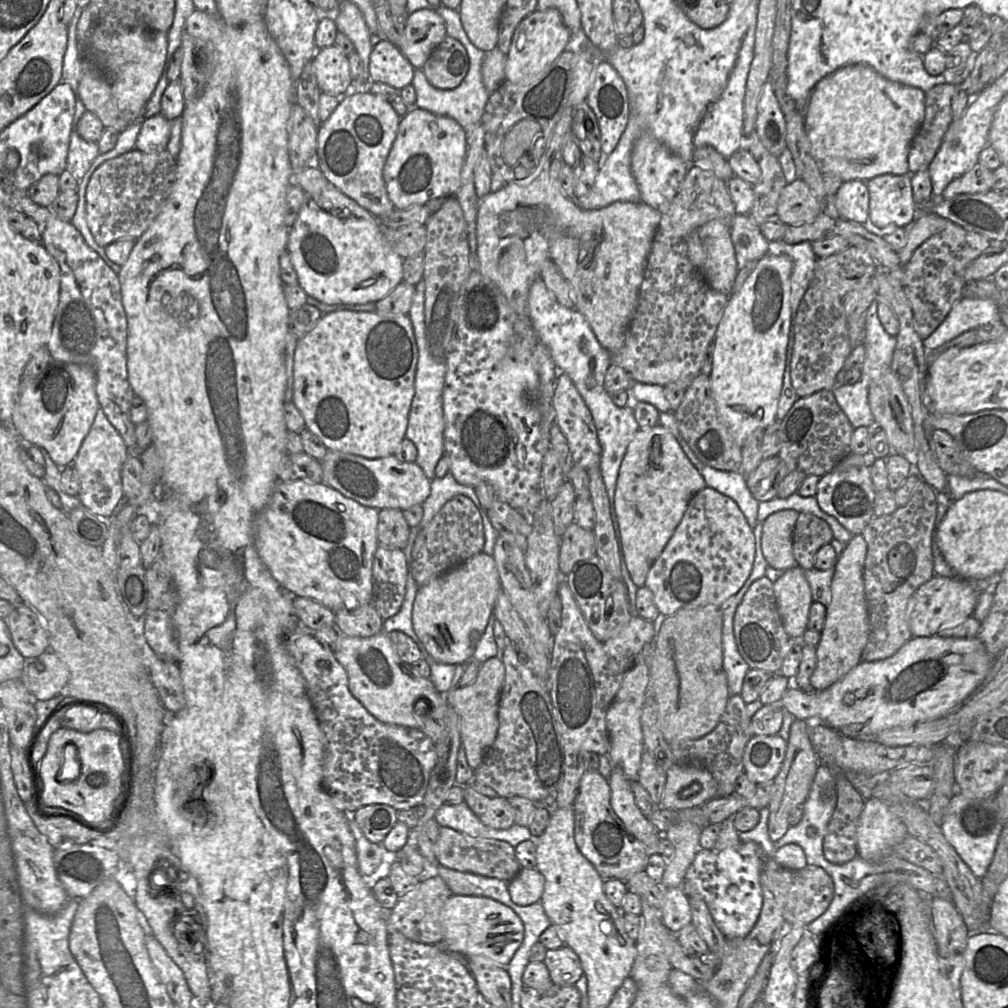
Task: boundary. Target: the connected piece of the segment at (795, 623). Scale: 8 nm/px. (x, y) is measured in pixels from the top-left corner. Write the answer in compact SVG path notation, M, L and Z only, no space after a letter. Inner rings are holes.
M798 565L785 570L773 583L773 591L786 633L793 639L800 639L807 629L813 603L804 570Z

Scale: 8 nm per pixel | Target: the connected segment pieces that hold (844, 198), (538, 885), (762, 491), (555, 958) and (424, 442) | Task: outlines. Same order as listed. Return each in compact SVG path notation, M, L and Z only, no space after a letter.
M861 180L843 182L835 194L840 218L862 225L869 223L869 201L867 184Z
M522 868L508 881L508 892L512 901L527 906L540 901L544 891L544 876L534 868Z
M775 455L763 459L757 468L746 476L746 483L757 501L769 501L777 497L779 484L788 473L786 463Z
M567 945L547 950L543 962L557 985L574 985L584 974L579 956Z
M422 278L416 285L413 302L408 313L418 348L418 361L415 375L415 395L410 408L408 426L405 435L406 438L411 440L417 448L416 464L421 467L426 477L432 480L435 478L435 468L437 463L444 455L445 418L443 412L442 393L444 389L447 365L446 362L434 358L428 349L425 338L425 290L426 284Z

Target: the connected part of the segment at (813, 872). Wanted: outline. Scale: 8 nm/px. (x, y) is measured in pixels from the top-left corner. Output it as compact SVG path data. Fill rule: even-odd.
M768 856L763 871L770 880L770 888L788 924L808 925L828 908L833 898L833 880L821 867L807 864L801 870L790 870L779 865L773 857Z

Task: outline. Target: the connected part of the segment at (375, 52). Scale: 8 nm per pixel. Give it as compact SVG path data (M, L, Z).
M387 39L372 48L369 73L370 81L382 82L401 90L411 85L415 68L400 49Z

